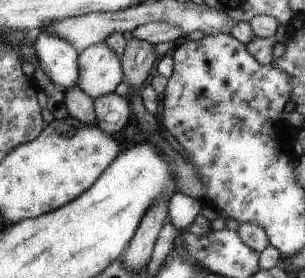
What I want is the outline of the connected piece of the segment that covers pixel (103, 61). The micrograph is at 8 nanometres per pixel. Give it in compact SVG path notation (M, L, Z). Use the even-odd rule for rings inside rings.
M104 42L88 46L85 50L78 53L78 67L80 72L78 87L94 99L104 94L113 93L115 87L124 80L124 69L121 59L116 51L109 48Z

